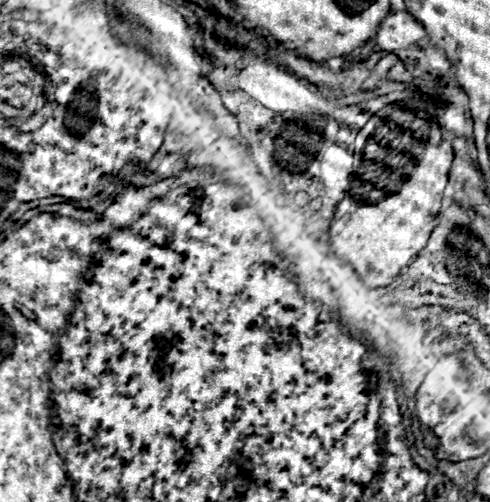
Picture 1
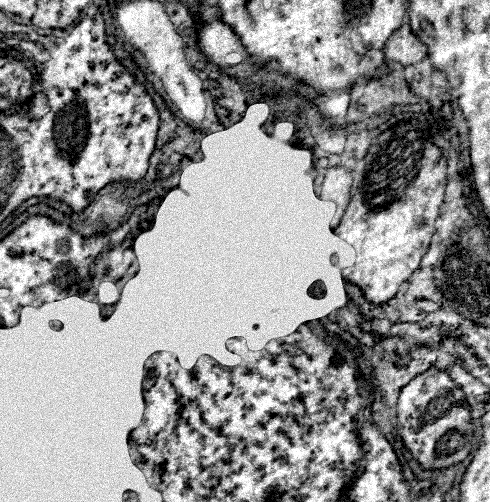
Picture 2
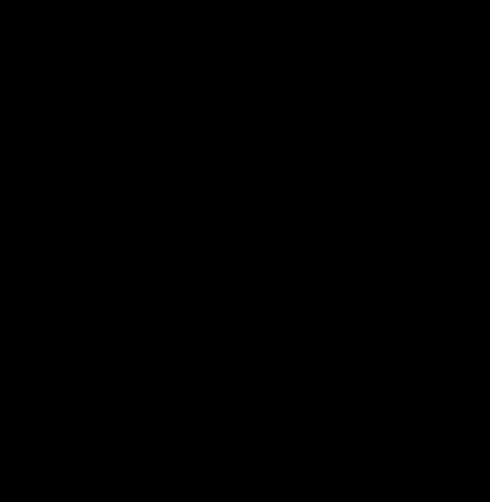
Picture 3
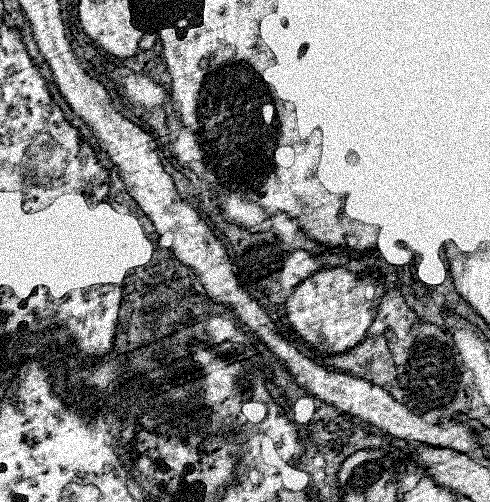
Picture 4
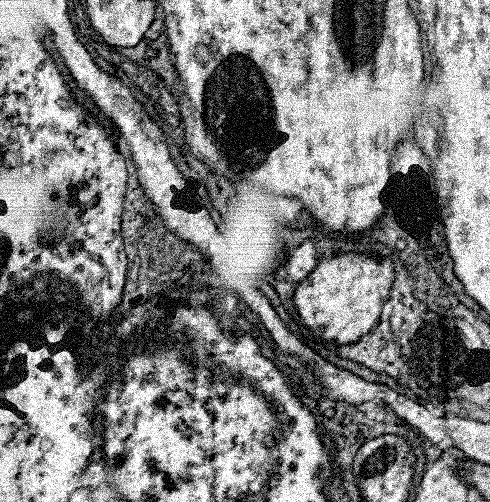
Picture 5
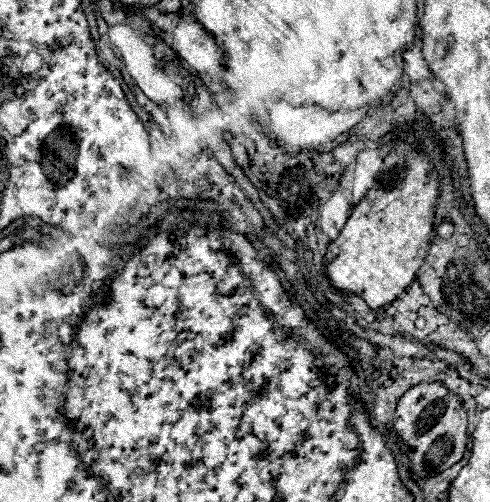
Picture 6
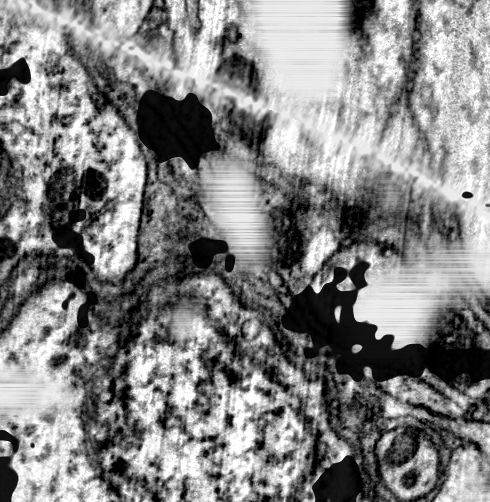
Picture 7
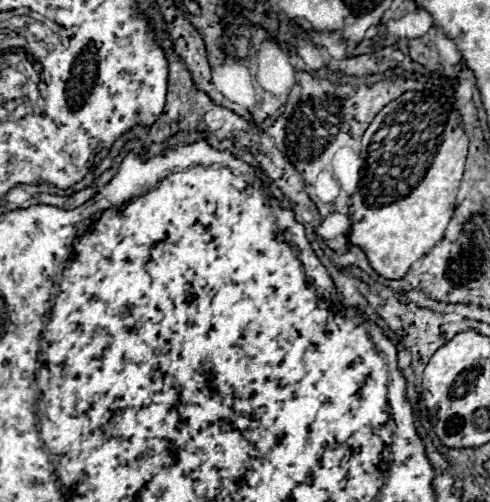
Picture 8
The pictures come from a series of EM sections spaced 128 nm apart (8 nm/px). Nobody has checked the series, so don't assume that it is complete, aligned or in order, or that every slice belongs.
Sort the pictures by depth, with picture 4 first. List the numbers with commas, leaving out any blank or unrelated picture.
4, 5, 7, 6, 2, 1, 8

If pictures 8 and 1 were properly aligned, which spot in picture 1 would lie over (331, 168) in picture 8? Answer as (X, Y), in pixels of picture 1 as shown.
(325, 163)

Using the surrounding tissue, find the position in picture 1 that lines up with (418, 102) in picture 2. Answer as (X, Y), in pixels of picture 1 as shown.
(412, 97)

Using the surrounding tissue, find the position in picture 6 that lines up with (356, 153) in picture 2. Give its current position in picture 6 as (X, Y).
(363, 148)

